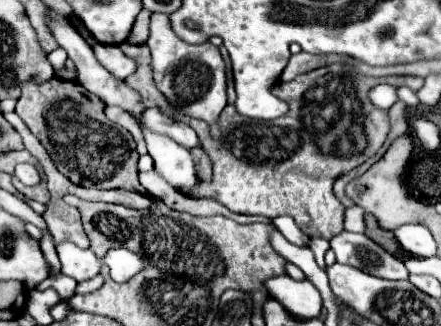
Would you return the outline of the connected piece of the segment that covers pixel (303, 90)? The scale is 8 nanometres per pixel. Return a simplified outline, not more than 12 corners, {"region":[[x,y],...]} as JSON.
{"region":[[334,63],[276,83],[274,151],[200,147],[234,213],[344,231],[332,185],[384,145],[380,83]]}

